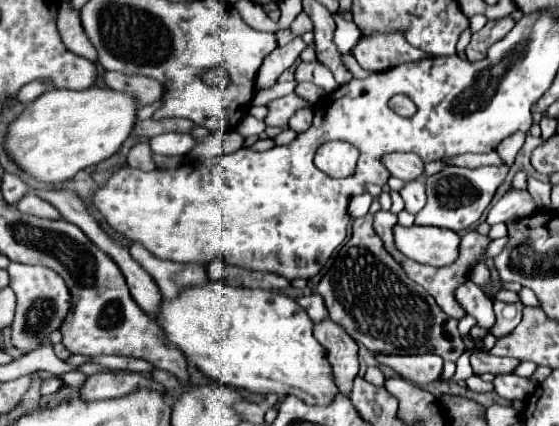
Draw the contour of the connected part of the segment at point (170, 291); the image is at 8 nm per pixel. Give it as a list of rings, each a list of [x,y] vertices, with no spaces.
[[[133,242],[129,250],[131,250],[131,256],[153,276],[163,298],[173,298],[185,286],[205,284],[209,280],[203,264],[191,264],[191,262],[181,264],[181,262],[161,260],[153,256],[149,250],[145,250],[139,242]]]

